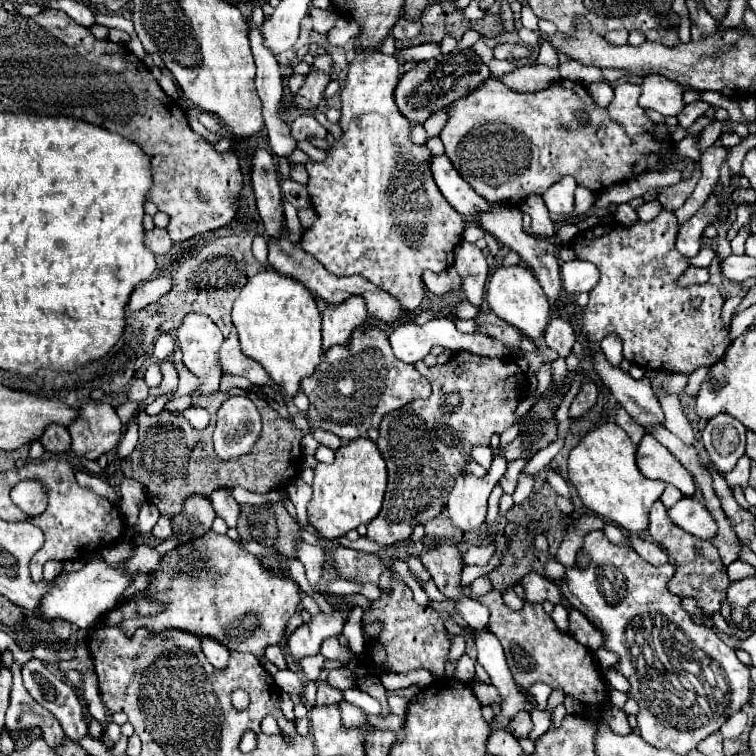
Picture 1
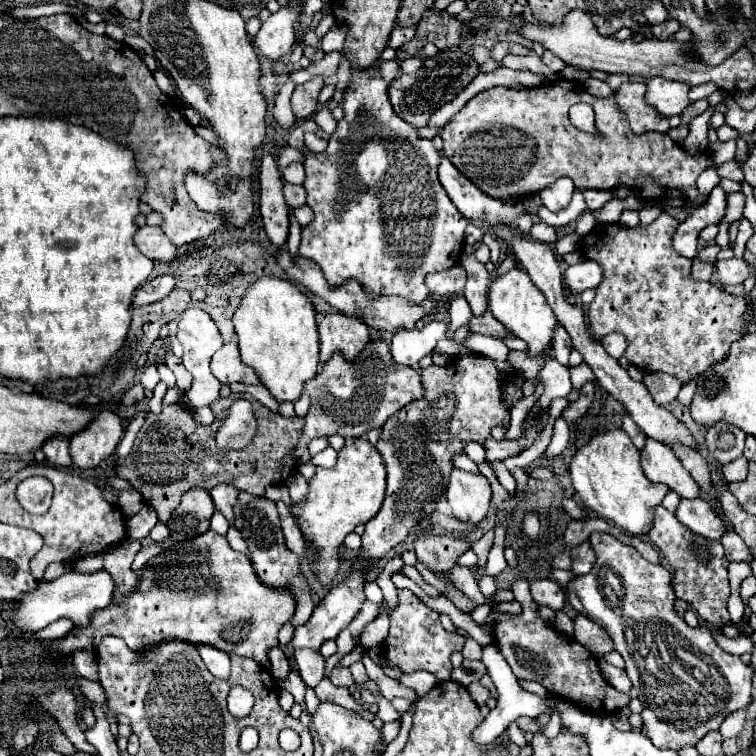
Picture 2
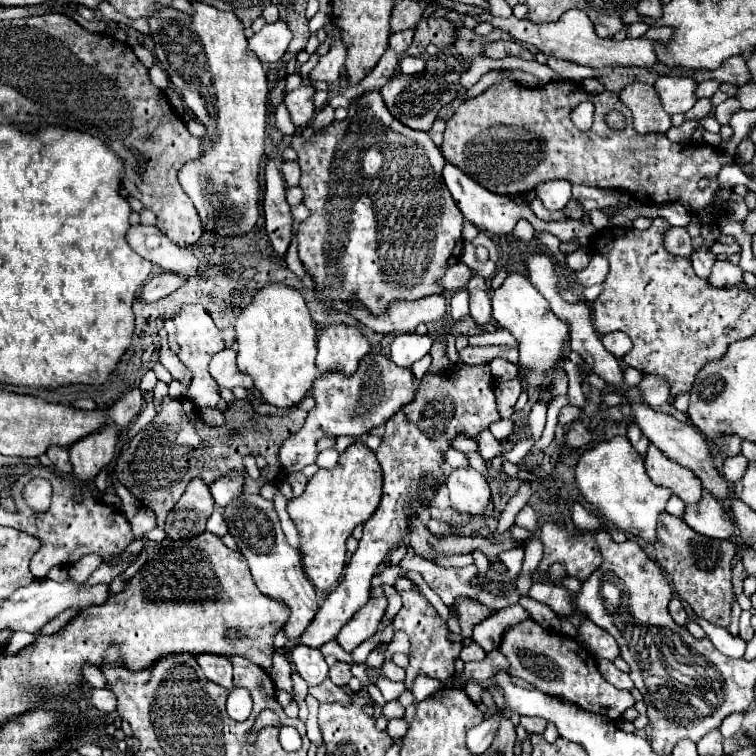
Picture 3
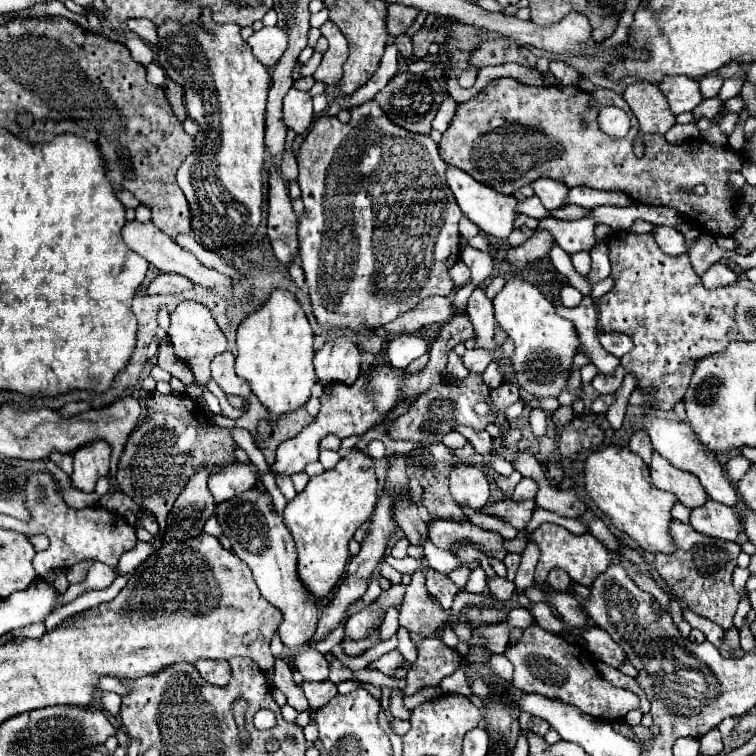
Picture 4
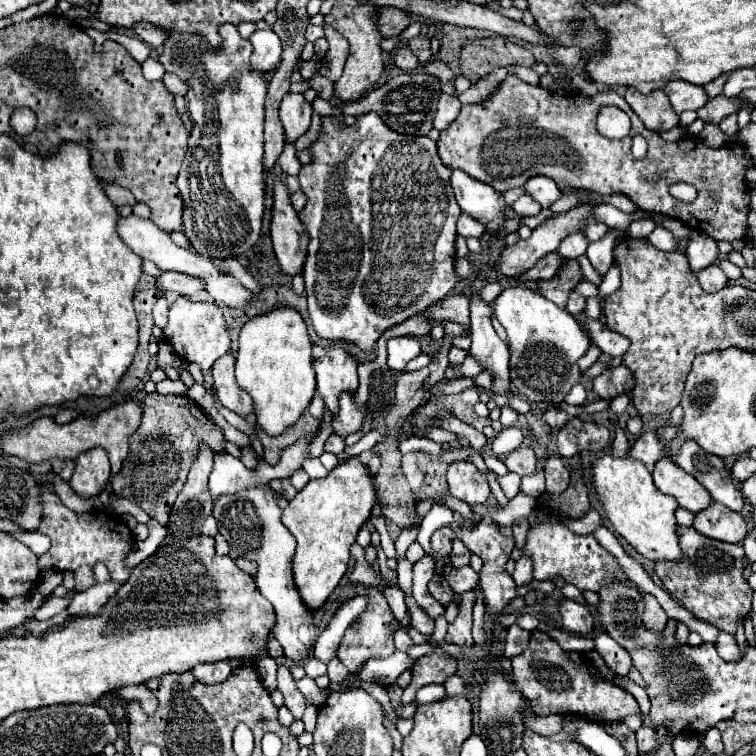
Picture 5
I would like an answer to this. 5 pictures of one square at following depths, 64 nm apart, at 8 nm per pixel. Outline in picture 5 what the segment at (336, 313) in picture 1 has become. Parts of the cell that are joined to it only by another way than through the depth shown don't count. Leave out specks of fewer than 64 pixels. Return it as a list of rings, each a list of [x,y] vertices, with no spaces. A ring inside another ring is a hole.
[[[342,346],[326,348],[326,356],[320,362],[314,362],[318,392],[326,402],[326,408],[332,414],[338,414],[340,394],[354,394],[358,388],[356,362],[348,356]]]

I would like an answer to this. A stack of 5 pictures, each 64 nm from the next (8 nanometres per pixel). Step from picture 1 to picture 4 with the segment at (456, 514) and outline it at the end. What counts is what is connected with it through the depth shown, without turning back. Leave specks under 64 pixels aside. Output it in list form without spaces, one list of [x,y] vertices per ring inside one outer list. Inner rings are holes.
[[[454,464],[450,470],[450,494],[456,504],[480,510],[490,500],[490,486],[484,472],[472,464]]]

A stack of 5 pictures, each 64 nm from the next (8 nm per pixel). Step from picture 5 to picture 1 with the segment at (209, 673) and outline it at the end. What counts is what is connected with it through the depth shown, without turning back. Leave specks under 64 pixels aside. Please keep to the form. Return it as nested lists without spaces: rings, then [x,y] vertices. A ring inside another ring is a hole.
[[[204,638],[202,640],[202,652],[208,658],[208,662],[216,668],[216,670],[224,670],[226,662],[228,662],[228,650],[226,646],[222,646],[220,642],[214,642],[212,638]]]

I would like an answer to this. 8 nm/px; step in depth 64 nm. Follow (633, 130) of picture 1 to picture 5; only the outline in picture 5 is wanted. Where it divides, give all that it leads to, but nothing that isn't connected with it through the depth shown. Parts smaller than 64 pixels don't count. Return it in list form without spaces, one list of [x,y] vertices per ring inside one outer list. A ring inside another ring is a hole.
[[[628,88],[624,98],[648,130],[672,130],[680,124],[680,116],[674,112],[668,96],[662,90],[654,90],[648,96],[644,96],[638,90]]]

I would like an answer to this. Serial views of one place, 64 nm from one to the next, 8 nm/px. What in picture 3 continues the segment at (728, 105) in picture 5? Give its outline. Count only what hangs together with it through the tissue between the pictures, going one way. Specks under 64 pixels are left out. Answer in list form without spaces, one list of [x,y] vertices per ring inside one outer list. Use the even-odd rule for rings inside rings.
[[[702,98],[702,100],[698,100],[698,102],[692,106],[690,112],[686,112],[686,118],[688,118],[688,120],[702,120],[704,116],[710,114],[710,110],[712,110],[710,98]]]

